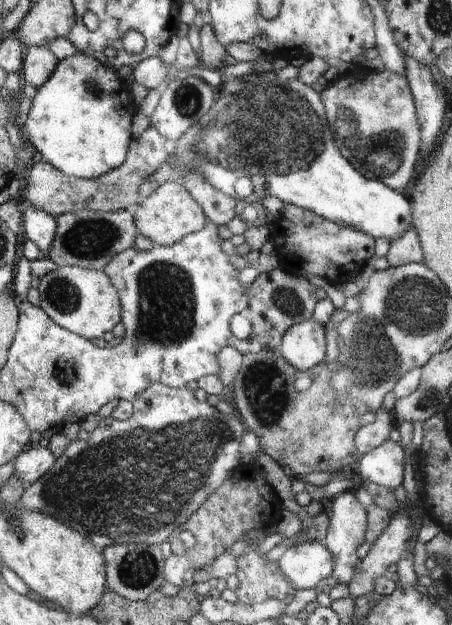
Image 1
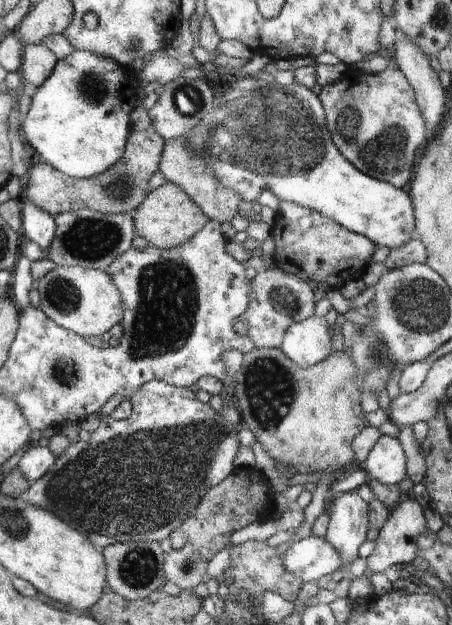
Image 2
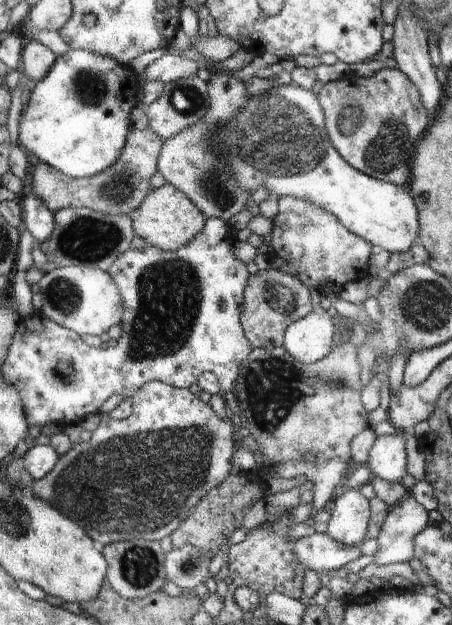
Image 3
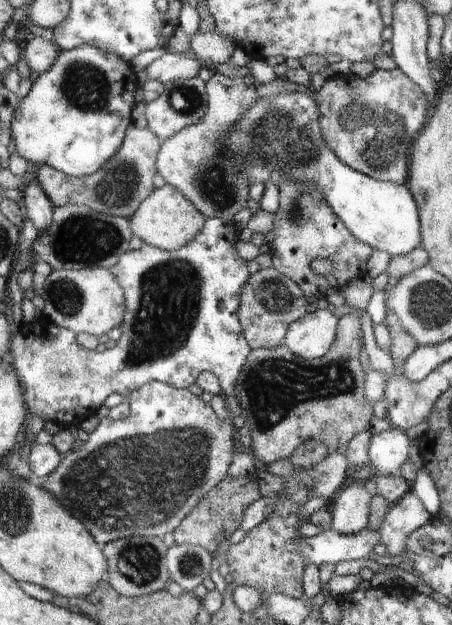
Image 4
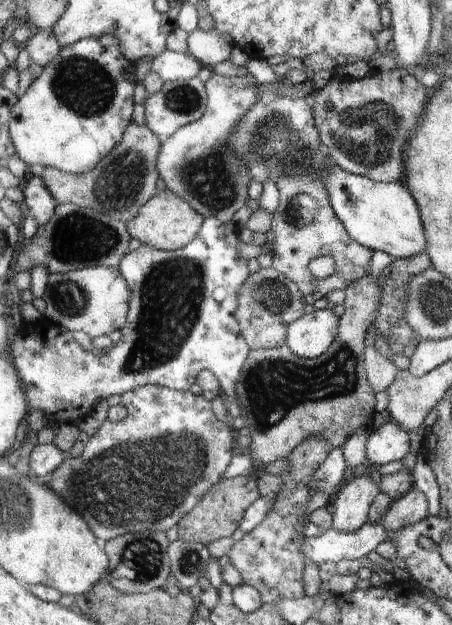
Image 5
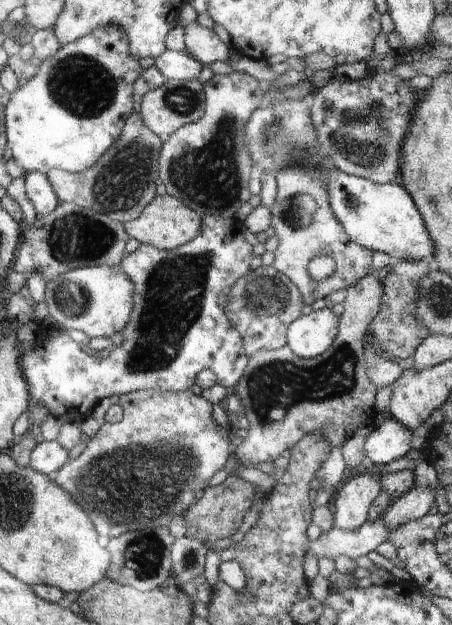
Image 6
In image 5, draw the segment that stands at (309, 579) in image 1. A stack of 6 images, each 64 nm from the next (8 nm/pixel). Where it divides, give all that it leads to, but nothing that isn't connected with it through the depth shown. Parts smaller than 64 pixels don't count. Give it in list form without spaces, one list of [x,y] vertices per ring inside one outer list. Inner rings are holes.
[[[366,523],[356,532],[340,532],[333,529],[322,536],[305,538],[303,552],[308,561],[316,565],[341,560],[358,560],[366,557],[383,541],[391,539],[382,524]]]

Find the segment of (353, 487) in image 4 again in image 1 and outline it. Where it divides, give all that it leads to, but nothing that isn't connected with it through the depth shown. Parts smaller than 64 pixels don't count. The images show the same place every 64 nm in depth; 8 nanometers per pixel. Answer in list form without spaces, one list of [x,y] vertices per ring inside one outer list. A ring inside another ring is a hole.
[[[349,491],[339,493],[332,499],[332,515],[329,517],[329,525],[324,544],[333,556],[333,574],[338,583],[349,584],[356,574],[354,572],[357,562],[360,560],[356,555],[358,546],[365,542],[367,529],[367,509],[358,501],[358,497]]]

